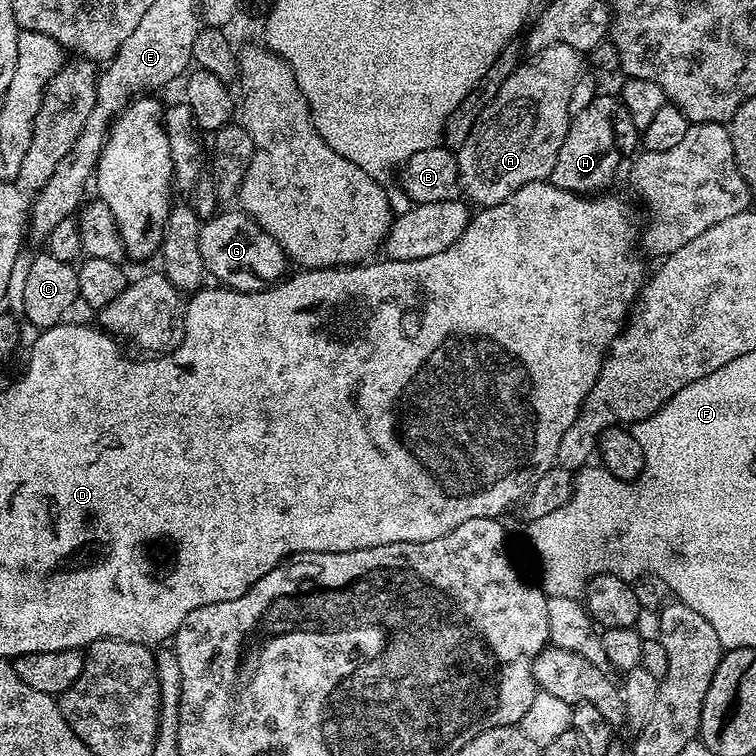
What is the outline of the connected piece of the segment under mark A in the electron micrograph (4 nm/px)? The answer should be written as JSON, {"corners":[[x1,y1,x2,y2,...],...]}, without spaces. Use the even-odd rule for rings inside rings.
{"corners":[[551,44,531,59,529,64,528,61,521,63,520,67,512,71,510,78,506,78,502,90,498,90,496,97,484,107,466,142,455,153,460,192,473,205,476,203,476,206,489,208,498,202,506,202,506,198,510,198,514,190,522,190,522,186,527,184,547,181,554,170,554,162,558,162,558,150,562,150,562,142,568,133,570,113,573,111,572,91,580,76,582,56,568,44]]}

